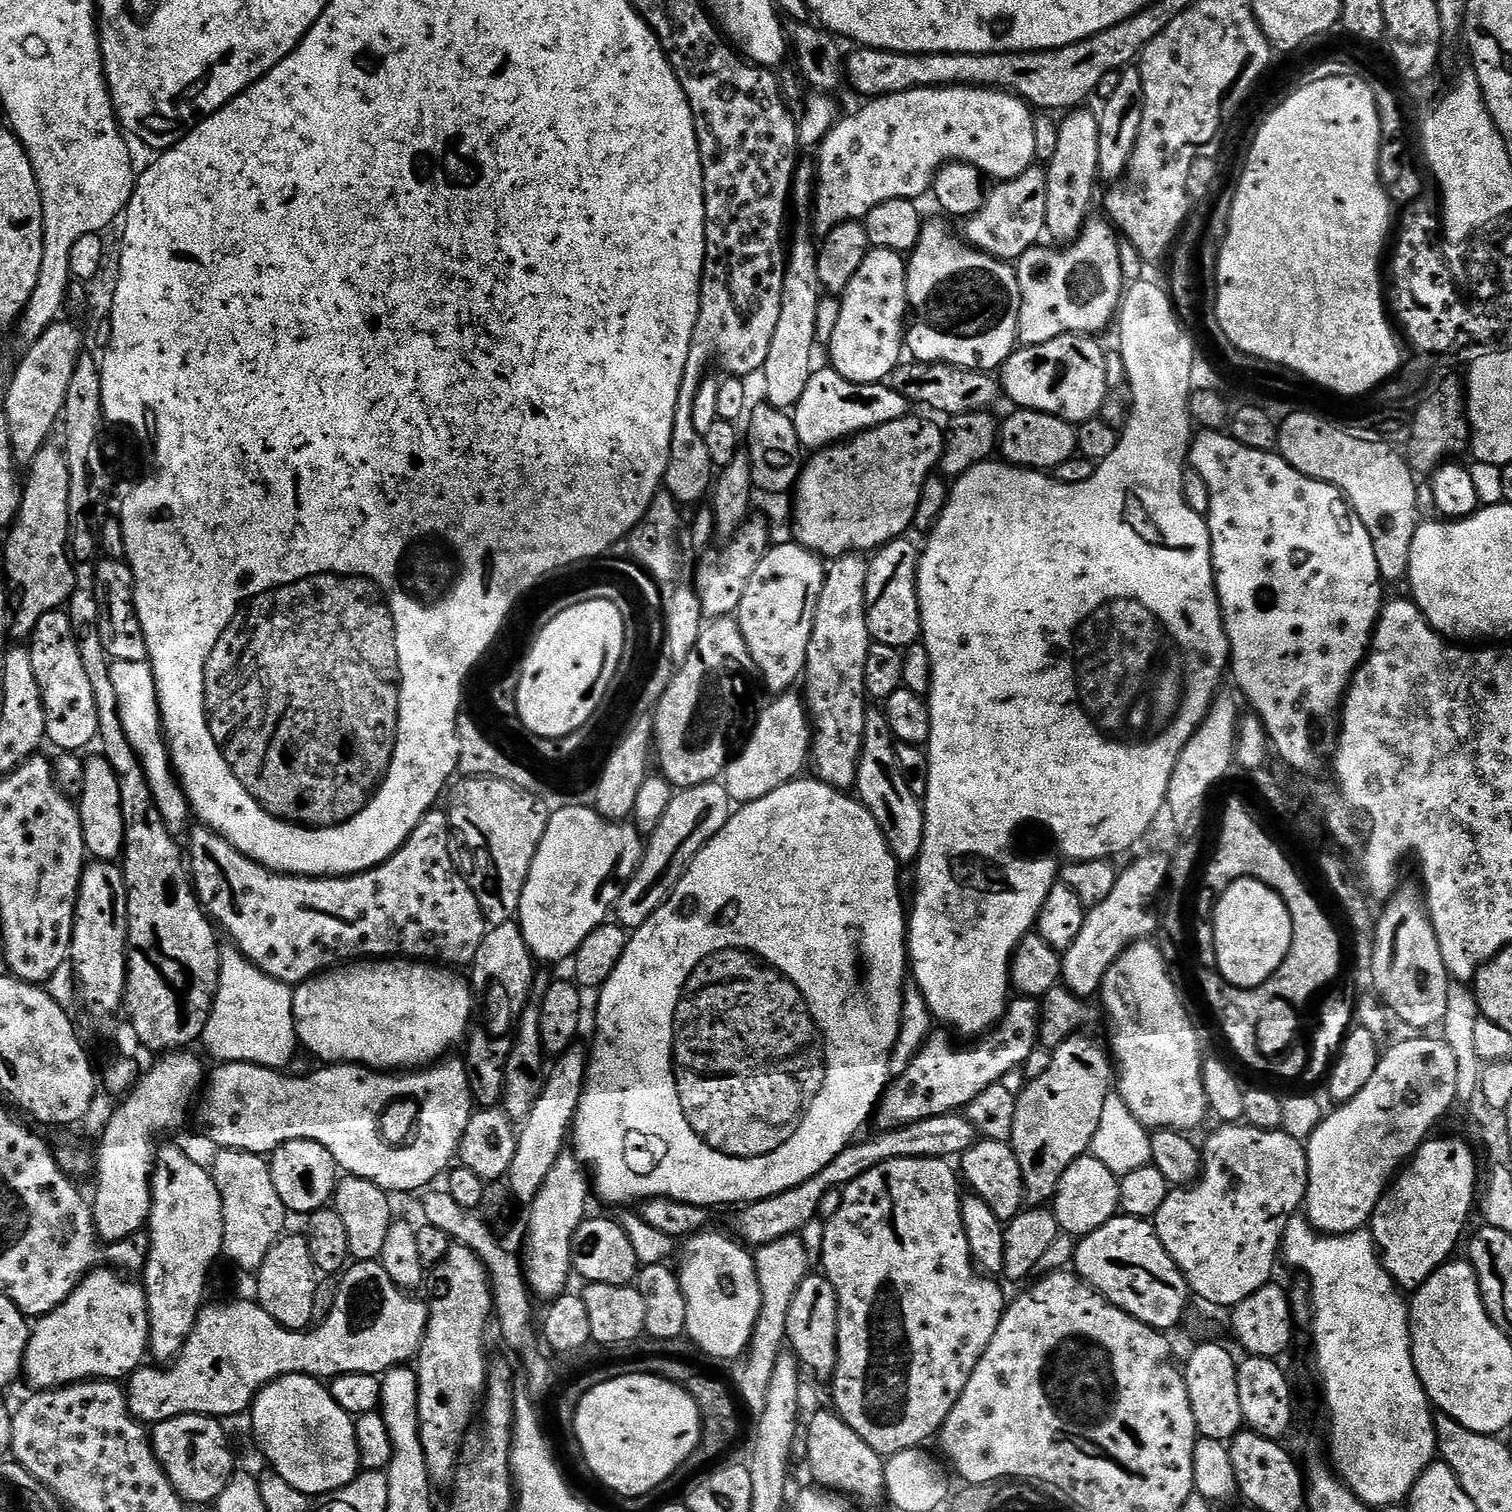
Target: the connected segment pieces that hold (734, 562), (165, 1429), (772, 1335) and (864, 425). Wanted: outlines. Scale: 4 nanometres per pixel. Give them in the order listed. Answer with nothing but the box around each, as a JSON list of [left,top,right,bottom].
[[694,515,773,621],[151,1414,238,1505],[735,1234,810,1418],[791,366,910,450]]

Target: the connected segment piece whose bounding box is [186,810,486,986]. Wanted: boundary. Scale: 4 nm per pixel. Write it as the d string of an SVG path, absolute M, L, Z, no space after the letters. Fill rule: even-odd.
M444 810L427 812L418 822L418 826L410 834L410 838L393 854L386 862L382 862L376 868L365 872L359 872L353 876L286 876L278 872L271 872L269 868L261 866L257 860L246 858L234 846L230 846L224 838L212 829L196 826L191 829L192 837L186 844L186 856L190 861L191 881L195 885L197 898L204 911L221 929L228 931L228 936L234 947L250 961L254 967L260 968L270 978L280 980L283 984L295 986L312 979L313 976L331 970L345 962L364 962L369 958L415 958L421 962L439 962L444 966L460 966L456 964L471 965L474 954L478 954L478 946L482 942L486 931L484 911L478 906L478 898L470 890L470 886L456 870L456 864L452 861L452 846L448 830L448 814Z

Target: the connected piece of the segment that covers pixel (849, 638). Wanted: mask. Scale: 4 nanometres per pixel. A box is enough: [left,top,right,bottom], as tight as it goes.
[802,554,873,790]

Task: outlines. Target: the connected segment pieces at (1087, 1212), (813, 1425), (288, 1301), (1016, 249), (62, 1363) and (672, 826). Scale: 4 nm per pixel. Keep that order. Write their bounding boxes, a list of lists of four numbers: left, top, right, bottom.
[[1050,1155,1120,1238],[806,1411,886,1504],[255,1234,318,1332],[962,166,1047,262],[22,1267,149,1389],[614,782,734,928]]

